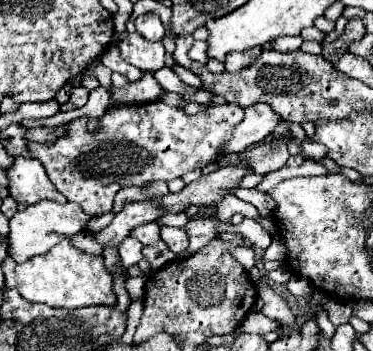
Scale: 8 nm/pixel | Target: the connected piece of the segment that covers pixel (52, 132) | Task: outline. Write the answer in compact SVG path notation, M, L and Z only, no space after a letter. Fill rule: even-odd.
M57 125L57 127L33 127L25 133L27 141L37 141L37 143L45 143L45 145L53 145L59 137L63 137L63 133L67 133L65 125Z

